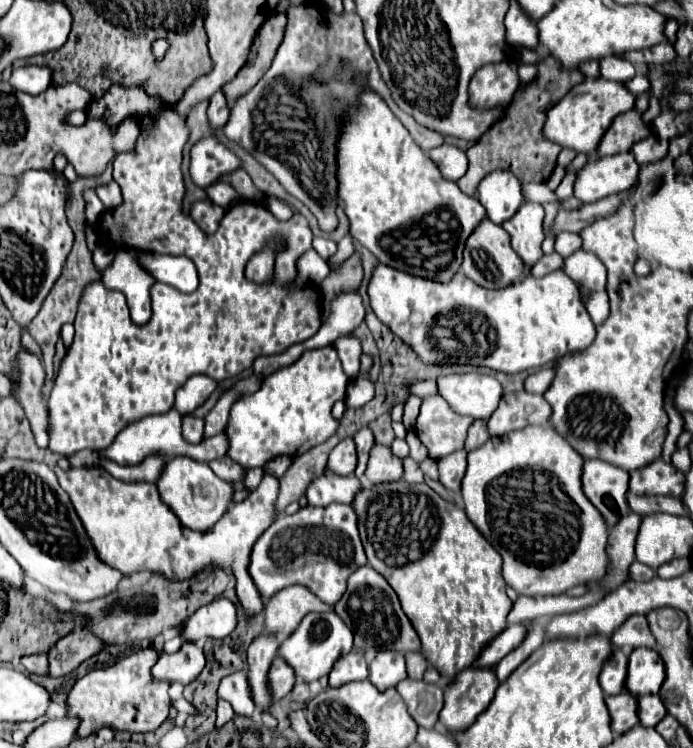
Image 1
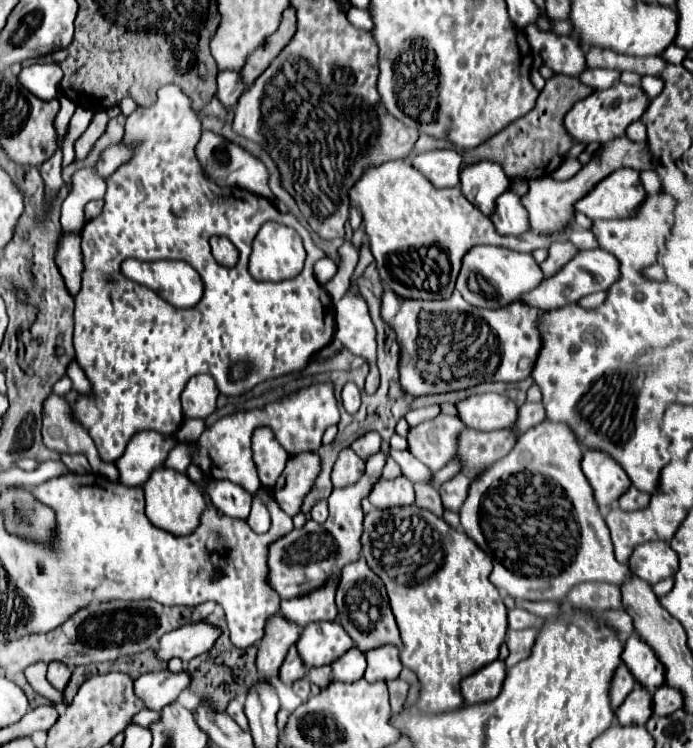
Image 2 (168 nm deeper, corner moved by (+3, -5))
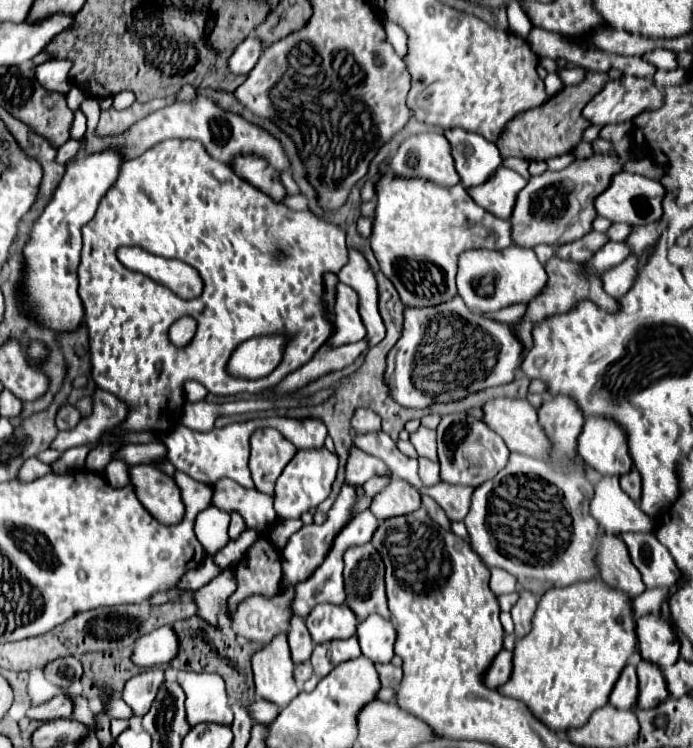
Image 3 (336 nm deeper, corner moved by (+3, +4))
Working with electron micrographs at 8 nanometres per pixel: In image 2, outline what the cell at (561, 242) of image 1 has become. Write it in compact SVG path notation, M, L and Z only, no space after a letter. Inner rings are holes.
M573 229L569 235L569 241L577 247L577 249L595 249L597 247L597 239L593 237L591 231L585 229Z

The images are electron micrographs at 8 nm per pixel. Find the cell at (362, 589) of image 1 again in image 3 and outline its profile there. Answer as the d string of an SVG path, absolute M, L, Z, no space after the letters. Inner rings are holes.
M367 542L365 546L351 546L345 552L343 561L343 577L345 580L345 590L347 590L347 604L357 614L357 618L363 620L363 618L367 618L373 612L381 614L383 618L391 618L391 614L387 610L387 596L385 582L383 582L385 564L381 560L381 554L375 550L375 546L371 542Z

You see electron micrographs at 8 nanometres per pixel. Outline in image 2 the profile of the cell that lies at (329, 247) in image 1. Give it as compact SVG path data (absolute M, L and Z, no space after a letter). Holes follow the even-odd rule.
M329 257L319 259L319 261L315 263L315 275L317 275L317 281L319 281L321 285L327 283L327 281L335 275L335 271L337 271L337 265L335 265L335 261L329 259Z

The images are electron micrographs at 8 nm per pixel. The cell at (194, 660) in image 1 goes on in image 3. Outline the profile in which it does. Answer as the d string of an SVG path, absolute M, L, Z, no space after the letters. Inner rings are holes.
M155 668L155 670L147 670L143 674L137 674L135 678L131 678L125 684L123 700L125 700L125 704L131 706L133 716L145 716L161 682L163 682L163 670Z

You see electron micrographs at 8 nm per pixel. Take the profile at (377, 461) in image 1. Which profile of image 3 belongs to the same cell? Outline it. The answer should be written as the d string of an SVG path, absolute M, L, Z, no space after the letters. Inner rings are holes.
M393 480L373 498L371 512L377 516L377 520L385 520L401 514L411 514L419 506L421 496L411 484L403 480Z

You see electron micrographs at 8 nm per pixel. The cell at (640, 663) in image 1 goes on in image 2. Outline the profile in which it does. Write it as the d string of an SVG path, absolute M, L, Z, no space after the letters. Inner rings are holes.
M631 635L623 649L623 661L641 687L653 693L665 681L665 667L653 653L653 649L639 637Z

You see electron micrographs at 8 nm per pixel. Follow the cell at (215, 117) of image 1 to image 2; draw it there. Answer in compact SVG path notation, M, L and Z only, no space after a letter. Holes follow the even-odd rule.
M223 71L217 75L215 99L223 105L223 109L229 111L231 107L235 107L235 103L243 91L245 91L245 85L239 81L237 71Z

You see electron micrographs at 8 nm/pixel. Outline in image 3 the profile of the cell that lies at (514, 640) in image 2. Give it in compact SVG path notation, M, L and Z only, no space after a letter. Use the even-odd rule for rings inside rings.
M517 588L517 594L519 594L519 600L513 606L511 616L515 622L515 636L521 638L531 630L531 618L537 610L537 596L533 592L521 590L521 588Z

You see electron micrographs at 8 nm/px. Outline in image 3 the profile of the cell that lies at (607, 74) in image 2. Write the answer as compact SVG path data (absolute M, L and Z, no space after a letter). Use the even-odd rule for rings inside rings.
M563 68L563 70L559 70L559 78L563 84L579 84L579 82L583 82L585 72L587 70L583 70L583 68Z

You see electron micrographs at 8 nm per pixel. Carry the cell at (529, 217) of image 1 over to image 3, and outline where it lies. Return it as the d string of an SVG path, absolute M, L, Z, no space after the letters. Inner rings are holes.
M501 166L497 174L493 174L493 178L483 182L481 186L473 186L473 190L467 190L467 192L481 208L489 210L497 218L507 220L513 212L515 198L519 190L525 188L525 184L527 180L521 174Z

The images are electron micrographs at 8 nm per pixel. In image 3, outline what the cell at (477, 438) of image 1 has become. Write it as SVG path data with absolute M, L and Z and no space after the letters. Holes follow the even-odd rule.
M417 458L419 462L419 478L423 486L433 486L439 482L439 466L437 462L431 462L427 458Z

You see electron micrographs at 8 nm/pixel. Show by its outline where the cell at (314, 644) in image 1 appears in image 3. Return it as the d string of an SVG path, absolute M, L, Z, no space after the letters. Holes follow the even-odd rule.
M317 604L313 612L307 616L307 628L311 632L311 638L315 644L327 642L327 640L345 640L355 634L357 628L357 616L349 606L341 604Z

